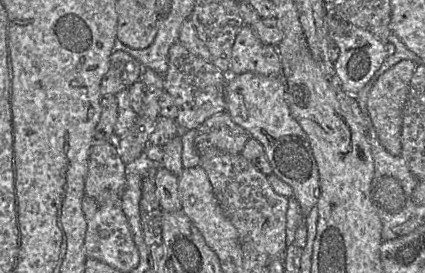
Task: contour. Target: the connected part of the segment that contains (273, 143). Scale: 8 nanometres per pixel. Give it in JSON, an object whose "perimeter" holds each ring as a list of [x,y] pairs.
{"perimeter":[[[253,72],[231,75],[225,86],[225,101],[232,120],[262,144],[272,173],[291,186],[305,218],[318,201],[319,170],[306,133],[290,113],[283,78]]]}

